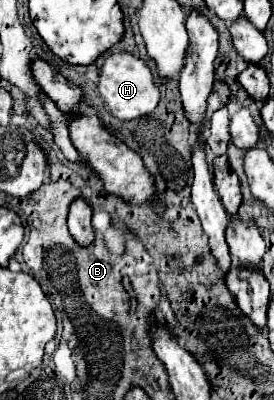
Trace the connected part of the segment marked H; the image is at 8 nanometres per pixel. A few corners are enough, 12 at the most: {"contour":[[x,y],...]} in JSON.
{"contour":[[130,52],[106,58],[98,92],[118,120],[160,100],[148,64]]}

